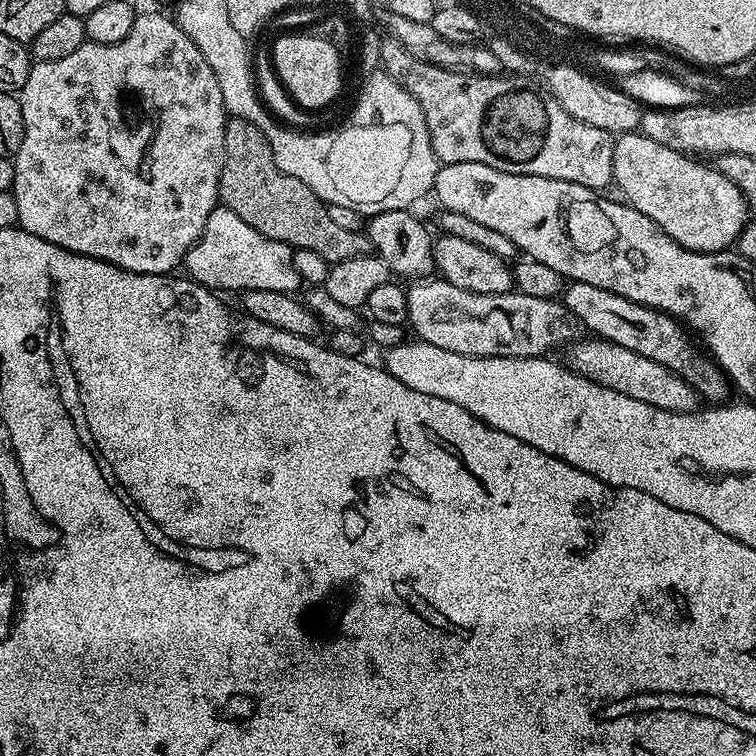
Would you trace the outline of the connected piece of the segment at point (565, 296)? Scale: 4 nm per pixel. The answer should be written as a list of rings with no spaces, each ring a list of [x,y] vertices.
[[[586,282],[569,283],[562,293],[562,302],[572,311],[574,318],[578,318],[581,326],[592,331],[589,333],[593,337],[626,346],[626,350],[634,350],[642,354],[642,358],[662,362],[662,366],[674,370],[683,380],[690,382],[690,386],[694,386],[696,393],[705,401],[723,401],[728,388],[730,392],[730,381],[724,371],[711,356],[692,345],[693,337],[676,317],[667,316],[657,308],[630,302],[618,294],[610,294],[610,290],[598,290],[598,286],[590,286]]]

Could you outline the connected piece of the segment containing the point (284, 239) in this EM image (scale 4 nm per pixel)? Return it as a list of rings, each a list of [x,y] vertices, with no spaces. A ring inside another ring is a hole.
[[[235,118],[228,121],[219,203],[234,210],[234,214],[238,214],[246,226],[254,226],[258,234],[266,234],[266,238],[274,238],[274,242],[289,244],[294,250],[301,248],[317,253],[330,266],[346,262],[346,258],[371,256],[374,252],[367,234],[337,226],[327,213],[328,205],[306,186],[306,182],[298,182],[298,178],[290,178],[290,174],[278,170],[270,142],[254,122]]]

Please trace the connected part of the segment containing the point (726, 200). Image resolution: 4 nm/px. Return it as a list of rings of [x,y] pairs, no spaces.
[[[637,130],[634,132],[625,132],[615,137],[616,145],[614,146],[614,174],[613,181],[618,186],[626,191],[627,196],[630,197],[630,206],[634,210],[638,210],[642,214],[646,214],[646,218],[650,218],[650,222],[658,225],[674,242],[678,242],[681,248],[690,250],[691,252],[723,252],[731,249],[735,245],[736,239],[740,236],[740,231],[745,224],[749,223],[750,213],[748,204],[744,201],[742,190],[738,190],[738,186],[734,186],[734,182],[730,182],[730,178],[726,178],[726,174],[722,174],[714,166],[706,165],[696,158],[689,158],[685,153],[678,150],[670,150],[670,146],[662,146],[662,142],[654,142],[654,138],[646,138],[644,133]]]

